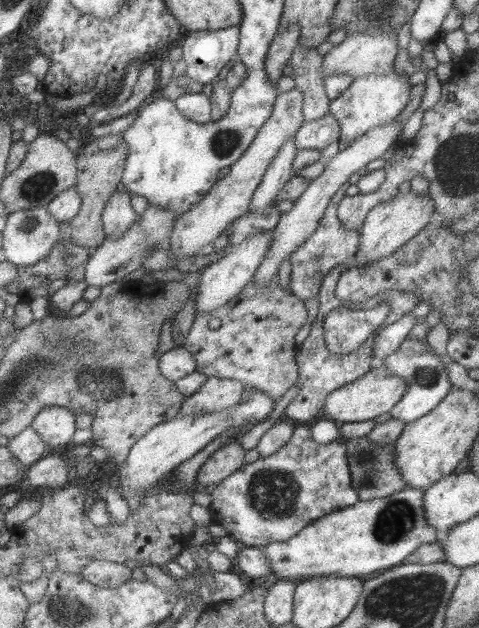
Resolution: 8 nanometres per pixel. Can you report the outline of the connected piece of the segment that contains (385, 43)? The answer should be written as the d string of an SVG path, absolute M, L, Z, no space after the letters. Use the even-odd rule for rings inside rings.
M390 29L377 33L352 33L323 55L319 69L324 78L335 73L345 73L354 80L370 74L388 73L393 69L396 50L396 33Z

